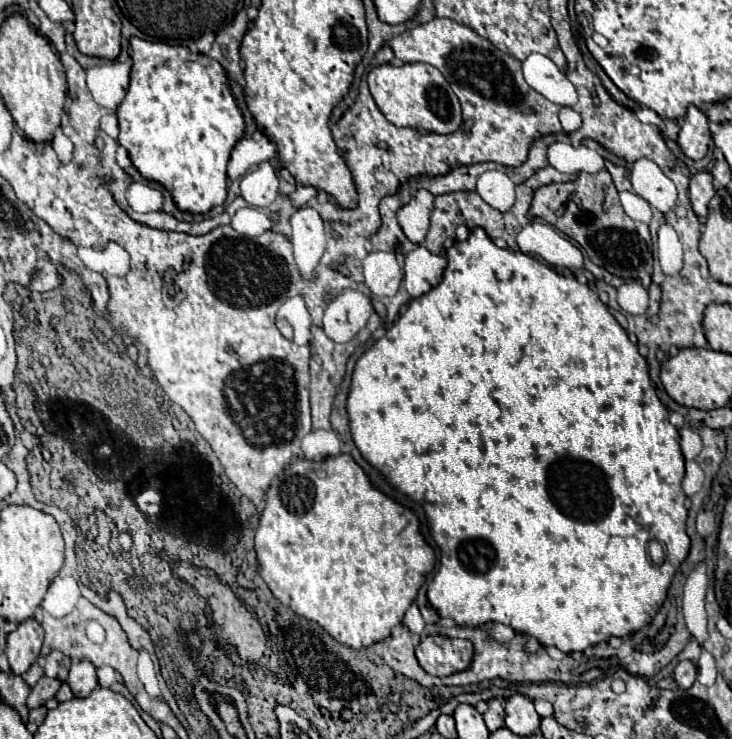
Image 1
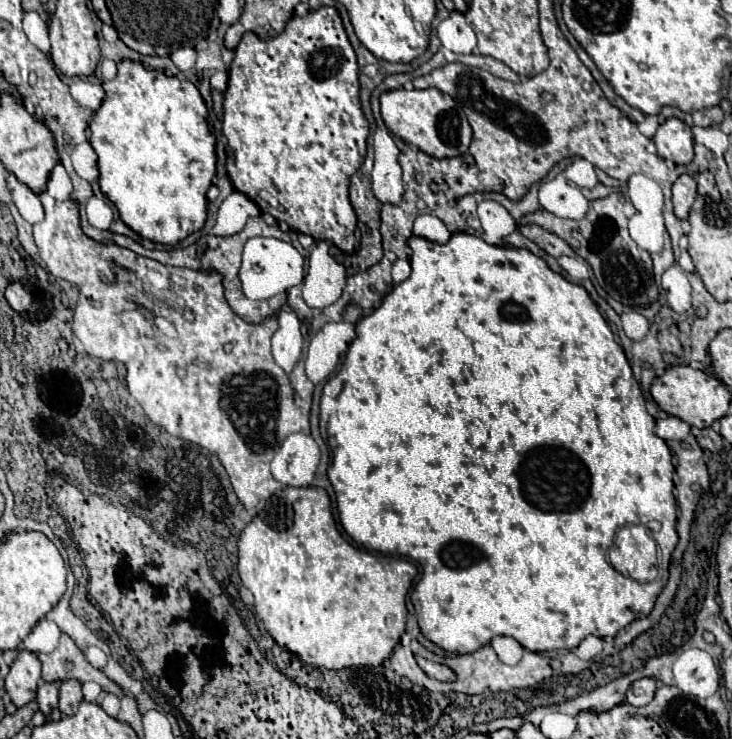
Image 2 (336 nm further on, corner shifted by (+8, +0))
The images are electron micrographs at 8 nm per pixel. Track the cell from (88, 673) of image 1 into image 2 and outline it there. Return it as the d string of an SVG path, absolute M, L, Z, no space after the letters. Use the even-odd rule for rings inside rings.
M65 679L59 687L59 709L63 715L77 713L79 705L83 701L81 683L77 679Z

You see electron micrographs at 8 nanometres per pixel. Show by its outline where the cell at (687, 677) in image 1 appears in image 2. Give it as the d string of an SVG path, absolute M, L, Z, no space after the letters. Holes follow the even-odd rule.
M655 677L637 679L637 681L629 687L627 697L625 697L625 703L631 703L631 705L635 705L635 707L647 705L647 703L653 701L655 689L657 689L657 679L655 679Z

